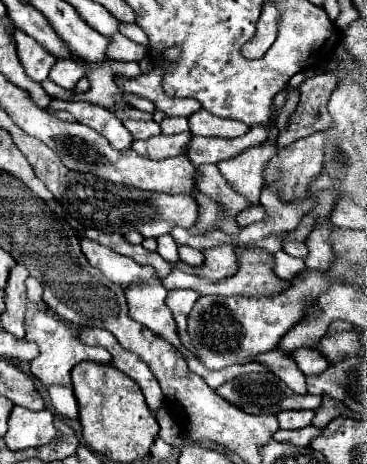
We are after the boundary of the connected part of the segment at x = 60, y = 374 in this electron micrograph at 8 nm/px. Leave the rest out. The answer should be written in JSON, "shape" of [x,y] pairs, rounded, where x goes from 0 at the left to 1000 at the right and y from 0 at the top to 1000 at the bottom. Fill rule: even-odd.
{"shape":[[[93,597],[71,601],[71,623],[76,623],[76,670],[71,670],[71,731],[93,735],[109,748],[109,765],[98,774],[87,774],[82,791],[93,813],[104,813],[120,830],[142,830],[142,825],[163,825],[163,830],[185,830],[191,825],[191,800],[207,782],[240,774],[240,778],[262,778],[262,782],[300,782],[300,761],[278,748],[240,748],[229,739],[218,739],[207,731],[207,718],[191,713],[174,696],[163,696],[158,683],[136,683],[136,675],[125,670],[104,670],[104,657],[114,649],[114,610]]]}

